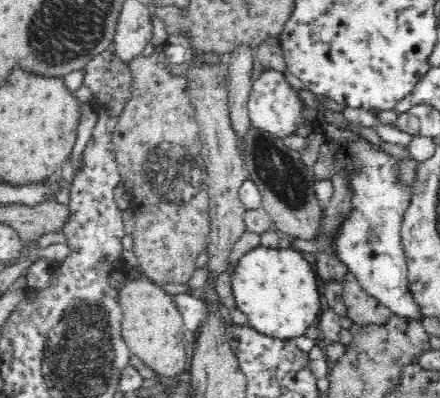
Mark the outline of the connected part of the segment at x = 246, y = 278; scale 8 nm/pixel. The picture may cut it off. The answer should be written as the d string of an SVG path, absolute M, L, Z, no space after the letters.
M256 246L236 261L232 291L237 307L248 319L246 325L273 338L295 339L304 335L322 312L318 278L314 265L298 249Z

